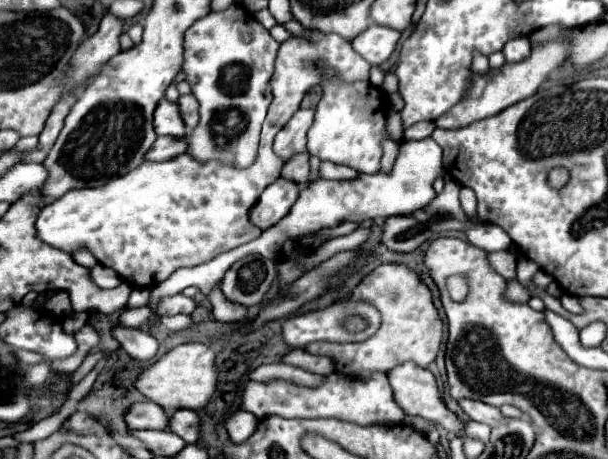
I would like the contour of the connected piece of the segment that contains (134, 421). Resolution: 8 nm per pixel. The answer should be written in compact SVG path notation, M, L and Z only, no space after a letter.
M151 401L133 403L123 419L129 429L167 429L165 411Z

